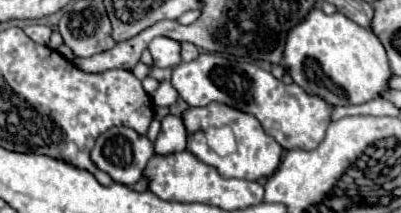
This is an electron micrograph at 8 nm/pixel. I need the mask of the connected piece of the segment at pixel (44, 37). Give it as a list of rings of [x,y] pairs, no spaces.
[[[28,25],[28,27],[24,29],[24,33],[26,33],[32,41],[36,41],[36,43],[40,43],[40,45],[48,45],[52,29],[46,27],[46,25]]]

